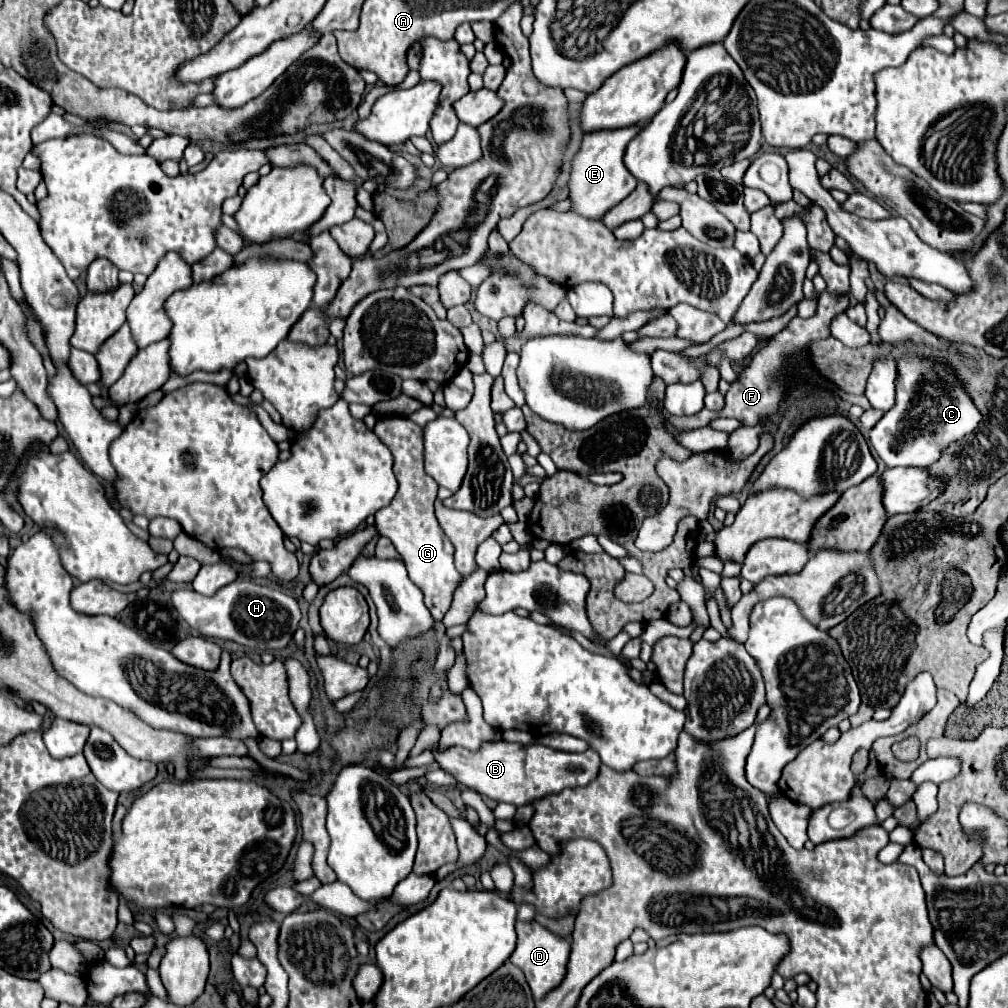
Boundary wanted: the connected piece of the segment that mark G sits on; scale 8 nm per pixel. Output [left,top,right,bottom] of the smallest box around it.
[373,417,463,621]

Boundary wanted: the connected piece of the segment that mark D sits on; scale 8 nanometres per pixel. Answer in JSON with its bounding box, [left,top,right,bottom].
[509,921,571,1001]

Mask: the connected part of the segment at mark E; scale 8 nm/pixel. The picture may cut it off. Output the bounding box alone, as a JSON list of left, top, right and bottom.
[569,127,637,219]

